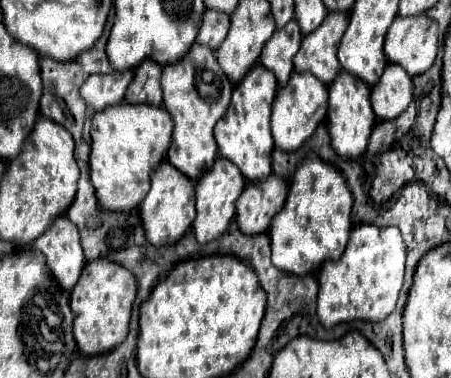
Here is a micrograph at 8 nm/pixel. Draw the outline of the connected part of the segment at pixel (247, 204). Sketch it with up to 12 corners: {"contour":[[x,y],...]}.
{"contour":[[269,175],[237,199],[245,235],[269,229],[287,197],[287,181]]}

